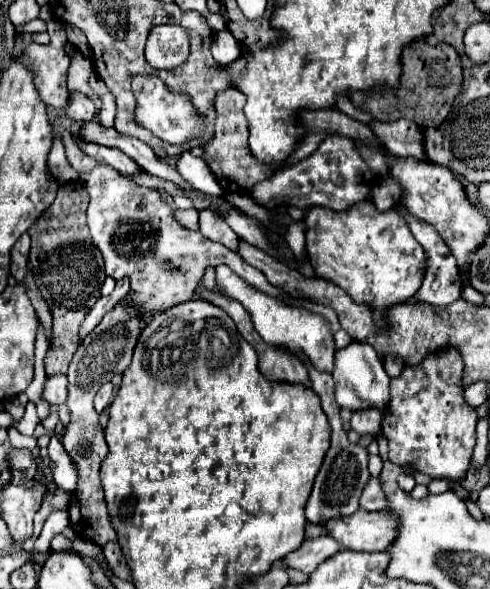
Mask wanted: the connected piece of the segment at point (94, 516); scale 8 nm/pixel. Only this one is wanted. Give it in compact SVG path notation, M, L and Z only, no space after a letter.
M124 299L104 315L102 323L80 343L70 367L68 367L68 411L70 411L70 423L64 427L62 445L66 453L72 457L76 469L78 469L78 485L70 499L70 527L80 539L88 539L100 547L106 543L116 543L116 531L110 525L108 507L104 501L104 491L100 487L100 463L108 453L108 445L104 439L104 429L98 423L98 413L94 411L94 395L100 389L100 385L108 383L114 373L122 373L130 361L132 351L136 347L136 341L140 337L142 327L146 325L146 317L138 317L134 309L128 309Z

